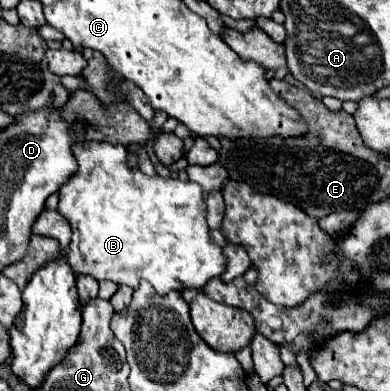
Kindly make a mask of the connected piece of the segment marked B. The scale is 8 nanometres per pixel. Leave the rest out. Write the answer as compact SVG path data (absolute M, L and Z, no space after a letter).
M86 142L86 144L78 144L78 148L74 148L74 156L78 160L78 172L74 176L70 176L70 180L66 184L62 184L62 188L58 190L58 212L68 220L70 228L72 228L72 242L68 246L66 252L66 260L70 262L74 274L86 274L86 276L94 276L96 280L112 280L116 284L126 284L130 288L138 288L140 280L148 280L154 290L158 294L168 294L172 290L186 290L186 288L202 288L210 278L216 278L224 272L224 254L222 248L218 248L216 244L210 242L208 236L208 224L206 224L206 200L202 196L202 188L194 182L180 182L180 180L172 180L172 178L160 178L160 176L146 176L140 170L132 172L126 164L126 148L122 144L108 144L108 142Z

